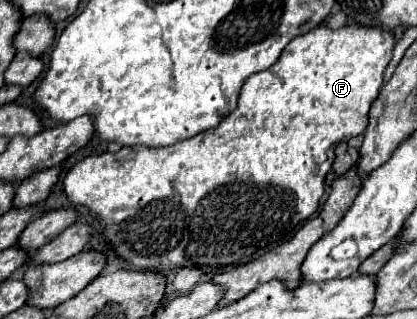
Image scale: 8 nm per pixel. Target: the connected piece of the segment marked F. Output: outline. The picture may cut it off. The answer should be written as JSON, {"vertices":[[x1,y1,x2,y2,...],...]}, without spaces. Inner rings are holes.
{"vertices":[[320,26,316,30,310,30,302,36,296,36,290,40,290,44,280,54,278,62,272,64,264,72,256,72,246,78,244,92,238,96,238,106,234,112,230,112,228,118,224,118,216,128,204,130,198,136,192,136,188,140,176,142,174,146,166,148,148,148,148,146,126,146,120,148,116,154,104,152,96,156,88,156,80,162,76,162,64,176,64,192,68,200,74,206,84,206,100,224,106,244,110,244,118,258,126,260,130,268,136,270,158,270,164,262,170,262,172,266,194,266,200,268,206,276,218,274,220,270,230,270,244,262,244,258,254,258,266,250,272,250,276,244,282,244,284,240,292,238,292,232,298,230,298,226,308,220,312,214,316,214,320,206,320,198,324,196,324,176,332,168,334,162,334,144,342,142,344,138,350,140,352,136,358,136,364,132,368,124,368,110,372,102,376,100,380,86,382,86,382,74,386,64,392,58,392,48,396,44,396,38,392,32,384,32,380,28,364,28,364,26,344,26,338,30,330,30,326,26],[202,204,202,224,196,224,196,214]]}

